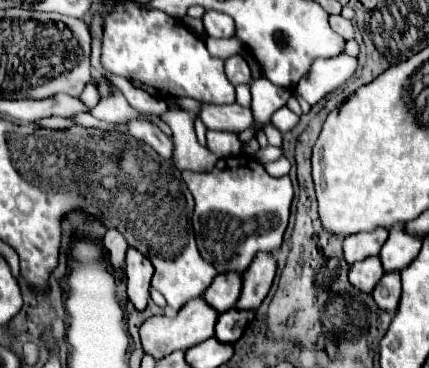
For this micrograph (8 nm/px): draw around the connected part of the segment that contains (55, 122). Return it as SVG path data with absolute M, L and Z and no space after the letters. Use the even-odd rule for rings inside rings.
M49 117L49 119L41 119L37 121L39 127L47 127L47 129L65 129L69 125L73 125L71 119L61 119L61 117Z

